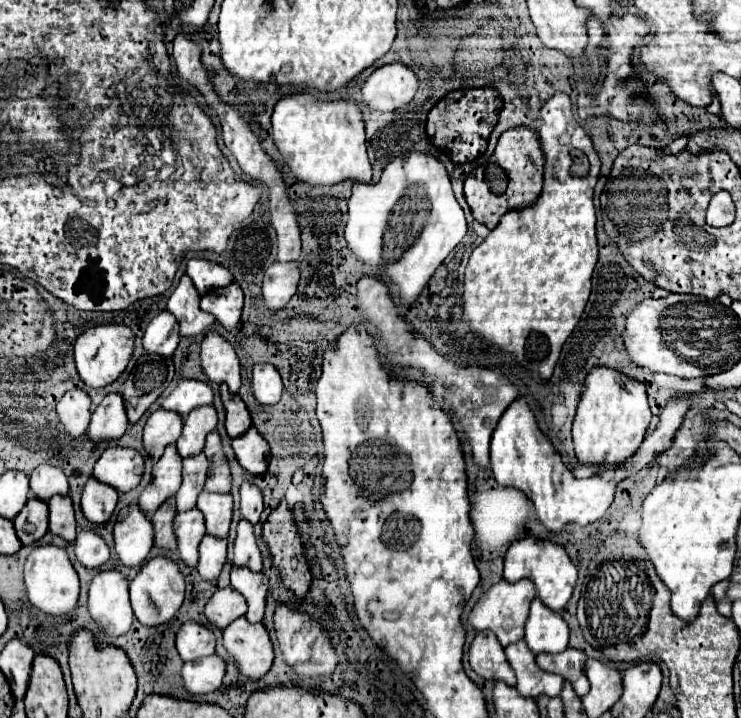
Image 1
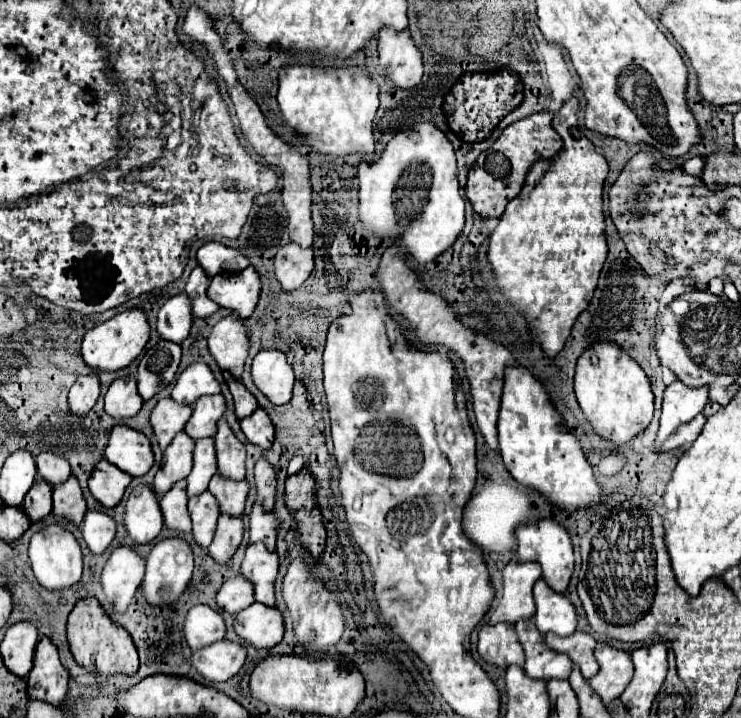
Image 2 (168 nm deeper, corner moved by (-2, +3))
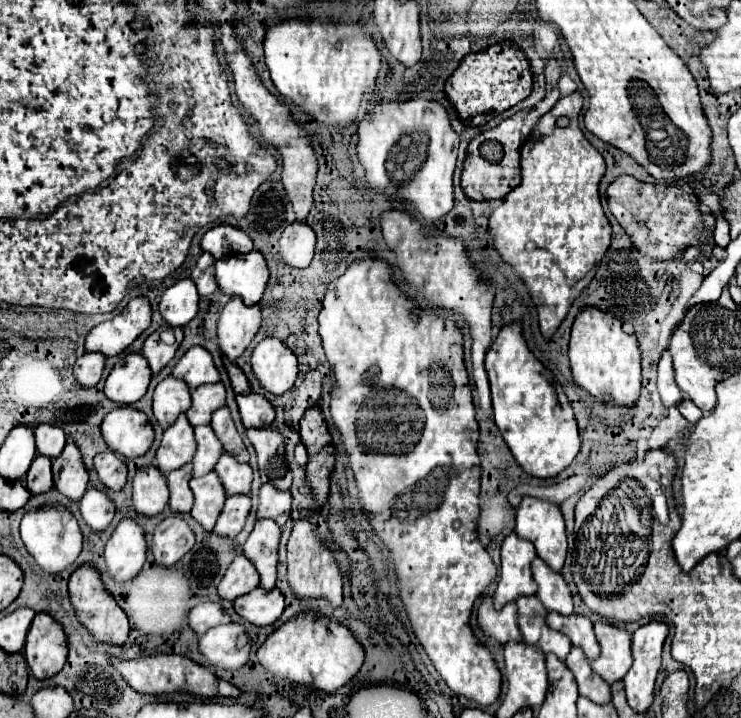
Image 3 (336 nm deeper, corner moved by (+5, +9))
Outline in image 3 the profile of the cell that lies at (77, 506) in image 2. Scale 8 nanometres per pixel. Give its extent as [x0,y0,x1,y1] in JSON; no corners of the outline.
[53,440,89,500]

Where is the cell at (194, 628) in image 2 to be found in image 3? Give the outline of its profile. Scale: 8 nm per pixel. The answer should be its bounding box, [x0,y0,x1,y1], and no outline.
[189,602,231,636]

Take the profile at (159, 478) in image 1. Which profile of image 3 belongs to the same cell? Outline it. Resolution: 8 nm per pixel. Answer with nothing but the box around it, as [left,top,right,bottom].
[157,414,195,474]

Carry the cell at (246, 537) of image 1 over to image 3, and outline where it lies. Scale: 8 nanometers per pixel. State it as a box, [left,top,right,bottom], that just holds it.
[257,484,291,526]

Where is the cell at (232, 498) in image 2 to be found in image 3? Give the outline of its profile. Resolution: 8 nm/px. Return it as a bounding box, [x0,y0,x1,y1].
[215,452,253,496]

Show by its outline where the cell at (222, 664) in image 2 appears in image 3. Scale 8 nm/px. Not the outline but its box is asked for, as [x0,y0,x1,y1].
[199,622,251,670]

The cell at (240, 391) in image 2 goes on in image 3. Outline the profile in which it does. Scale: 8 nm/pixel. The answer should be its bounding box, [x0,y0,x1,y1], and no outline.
[225,360,251,394]

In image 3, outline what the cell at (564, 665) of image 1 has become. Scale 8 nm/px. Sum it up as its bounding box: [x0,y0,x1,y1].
[547,612,601,660]

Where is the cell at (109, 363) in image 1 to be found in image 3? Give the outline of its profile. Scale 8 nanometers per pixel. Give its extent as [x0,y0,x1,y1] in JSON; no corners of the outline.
[85,296,151,356]

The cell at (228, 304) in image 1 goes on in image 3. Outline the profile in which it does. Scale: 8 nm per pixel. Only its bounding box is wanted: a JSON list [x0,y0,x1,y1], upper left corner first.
[217,252,269,306]

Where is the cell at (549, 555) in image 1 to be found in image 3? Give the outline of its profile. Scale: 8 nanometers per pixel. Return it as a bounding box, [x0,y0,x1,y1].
[515,496,567,572]

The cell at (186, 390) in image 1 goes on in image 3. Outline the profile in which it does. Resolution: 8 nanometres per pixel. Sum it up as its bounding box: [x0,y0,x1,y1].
[173,348,221,388]

